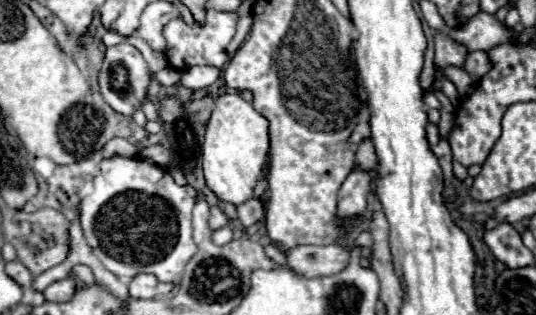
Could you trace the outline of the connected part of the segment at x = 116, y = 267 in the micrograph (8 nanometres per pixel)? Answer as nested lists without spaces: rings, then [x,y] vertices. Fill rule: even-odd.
[[[114,155],[102,159],[98,167],[100,173],[92,181],[92,193],[80,201],[80,225],[94,255],[114,275],[134,277],[138,273],[152,273],[158,281],[178,285],[186,263],[198,251],[192,239],[192,207],[196,203],[196,191],[190,185],[178,187],[168,169],[152,165],[138,157]]]

